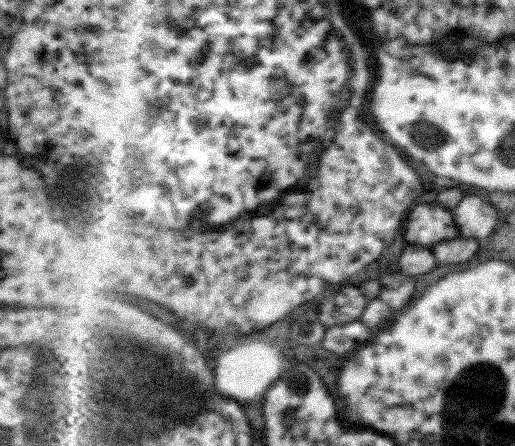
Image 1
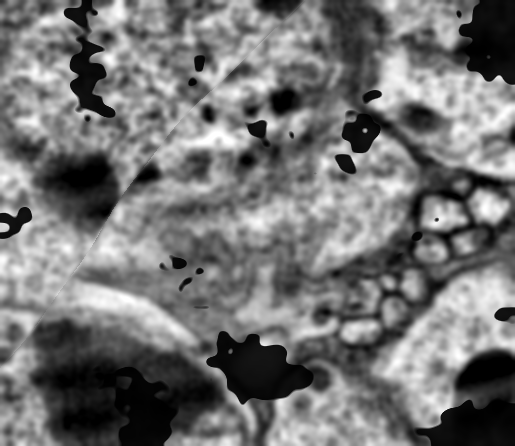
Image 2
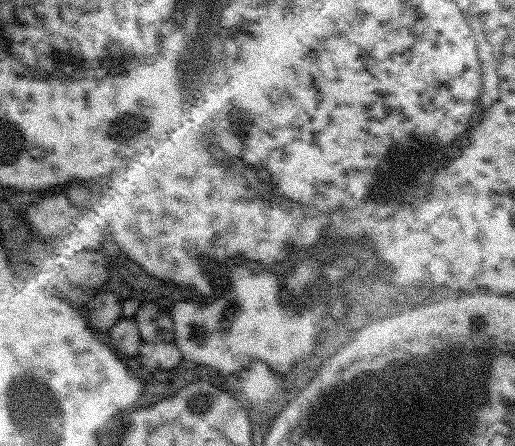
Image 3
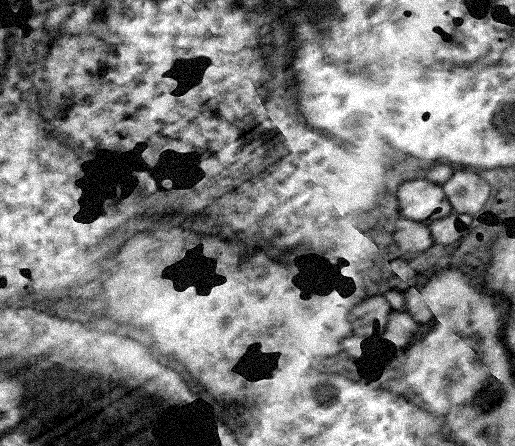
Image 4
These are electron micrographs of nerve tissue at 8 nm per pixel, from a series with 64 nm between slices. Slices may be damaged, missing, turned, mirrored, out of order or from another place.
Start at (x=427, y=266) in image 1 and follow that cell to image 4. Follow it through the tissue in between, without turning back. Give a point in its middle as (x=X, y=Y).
(x=414, y=236)

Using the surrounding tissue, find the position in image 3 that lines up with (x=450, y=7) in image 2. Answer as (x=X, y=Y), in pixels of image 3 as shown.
(x=87, y=18)

